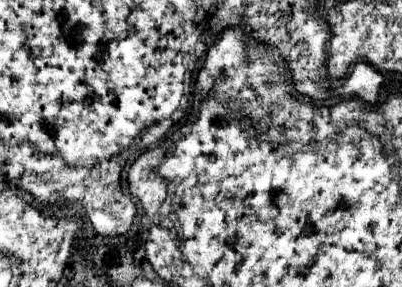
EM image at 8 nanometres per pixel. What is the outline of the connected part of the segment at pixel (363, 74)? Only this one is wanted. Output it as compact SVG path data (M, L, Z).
M365 63L365 69L355 69L351 77L343 79L337 95L359 95L367 103L375 103L379 99L379 89L383 85L383 75Z

